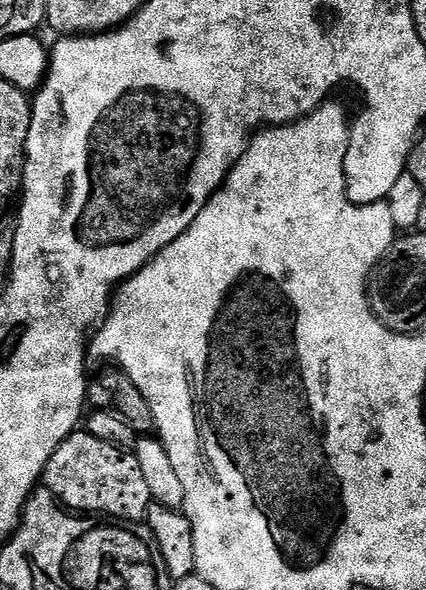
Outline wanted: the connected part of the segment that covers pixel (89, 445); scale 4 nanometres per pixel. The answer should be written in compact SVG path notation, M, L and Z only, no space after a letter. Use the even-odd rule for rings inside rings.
M77 431L71 433L59 447L54 451L54 455L50 459L50 463L44 469L42 478L43 488L50 490L69 510L75 511L80 515L103 515L108 519L119 519L121 521L140 521L147 514L148 506L153 504L152 496L150 495L150 487L146 487L146 478L142 475L142 467L138 467L138 459L135 452L125 451L114 447L110 443L102 443L102 439L94 439L94 435L90 435L86 431Z

